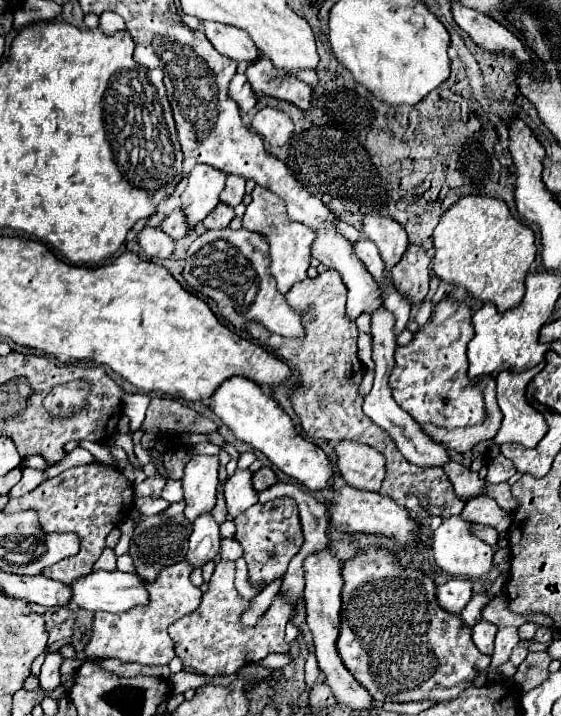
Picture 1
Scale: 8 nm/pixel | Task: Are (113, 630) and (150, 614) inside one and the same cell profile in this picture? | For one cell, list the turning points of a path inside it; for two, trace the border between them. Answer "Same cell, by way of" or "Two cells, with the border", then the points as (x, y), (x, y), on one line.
Same cell, by way of (137, 635)

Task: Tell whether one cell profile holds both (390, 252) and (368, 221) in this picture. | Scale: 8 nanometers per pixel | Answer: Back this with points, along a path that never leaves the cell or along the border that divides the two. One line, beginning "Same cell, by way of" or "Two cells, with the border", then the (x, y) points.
Same cell, by way of (386, 233)

